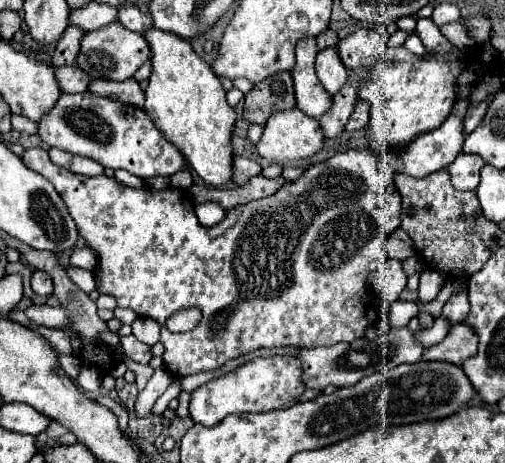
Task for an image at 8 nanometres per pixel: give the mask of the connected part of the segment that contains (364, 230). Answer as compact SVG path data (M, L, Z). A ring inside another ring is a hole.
M477 51L465 55L467 69L461 75L459 97L453 115L433 131L417 135L399 151L385 151L377 159L371 149L347 149L335 153L331 159L311 165L297 181L285 183L275 195L239 205L227 211L225 221L213 227L203 227L197 221L193 203L183 189L167 187L153 191L147 187L135 189L119 183L115 177L97 175L83 177L57 167L45 149L27 149L23 163L53 183L63 197L79 235L99 253L101 275L99 291L113 295L119 307L133 309L139 317L155 319L163 325L161 343L165 347L163 363L175 377L189 377L203 371L217 371L227 361L249 355L257 349L277 349L295 345L335 345L339 341L355 341L365 335L365 329L377 322L377 315L367 313L373 301L367 300L365 279L379 263L387 259L385 239L401 225L401 199L393 197L393 173L407 173L411 177L427 177L437 169L445 169L463 147L463 111L467 111L467 95L477 79L487 71L477 59ZM199 307L203 317L197 327L185 333L171 333L165 321L181 311Z

